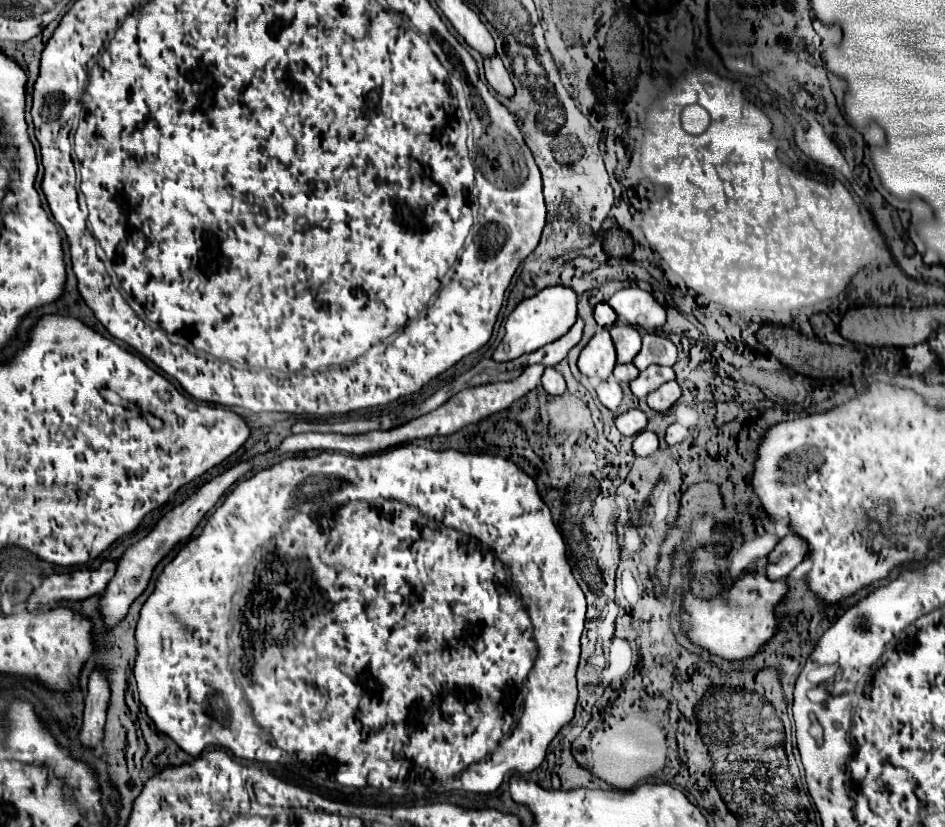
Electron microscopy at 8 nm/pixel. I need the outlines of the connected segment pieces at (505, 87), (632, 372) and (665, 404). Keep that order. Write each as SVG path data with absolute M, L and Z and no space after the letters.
M498 55L494 59L486 59L484 69L486 69L486 81L496 93L500 93L504 97L514 95L514 85L510 81L510 73L506 71L506 67L502 65L502 59Z
M626 363L626 365L616 365L614 367L614 377L616 377L616 381L620 381L620 383L630 383L632 379L636 379L636 375L638 375L638 369L632 365L632 363Z
M668 381L648 395L648 405L650 409L662 413L662 411L668 411L680 399L680 395L682 395L680 385L676 381Z

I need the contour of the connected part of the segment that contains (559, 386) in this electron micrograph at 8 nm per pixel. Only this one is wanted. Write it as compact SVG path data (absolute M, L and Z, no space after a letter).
M548 367L544 371L544 375L542 375L542 387L544 387L544 391L548 395L562 395L566 391L564 377L556 369L552 369L552 367Z

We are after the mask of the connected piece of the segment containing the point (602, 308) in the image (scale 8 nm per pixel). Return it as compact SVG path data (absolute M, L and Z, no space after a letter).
M598 303L594 307L594 319L600 327L612 327L616 321L616 313L608 307L608 303Z

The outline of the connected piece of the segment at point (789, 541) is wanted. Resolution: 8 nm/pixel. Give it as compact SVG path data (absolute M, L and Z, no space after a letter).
M786 535L776 547L774 551L768 555L768 577L772 581L786 577L796 565L800 565L804 561L804 557L810 553L808 543L804 539L800 539L798 535Z

